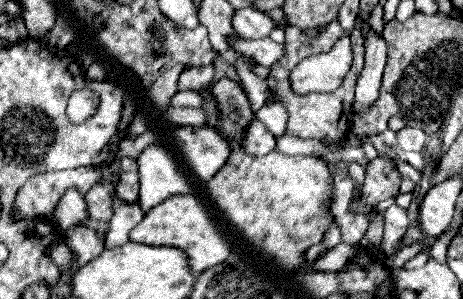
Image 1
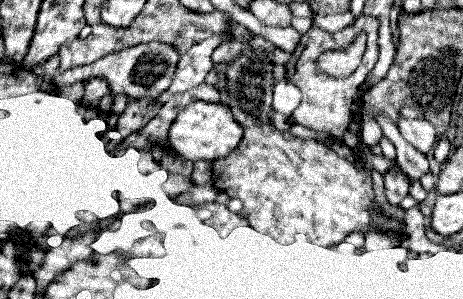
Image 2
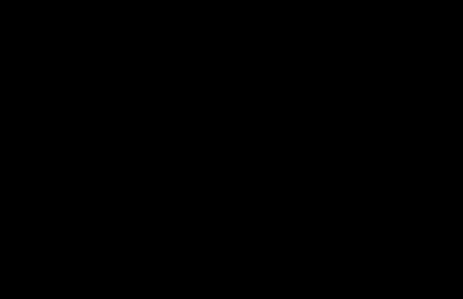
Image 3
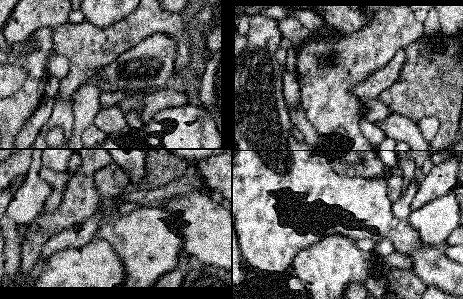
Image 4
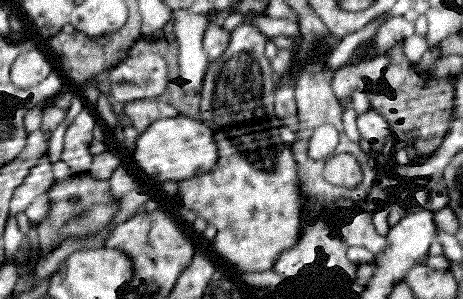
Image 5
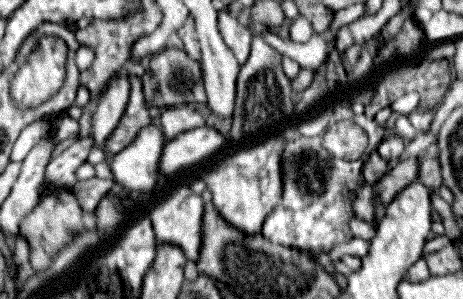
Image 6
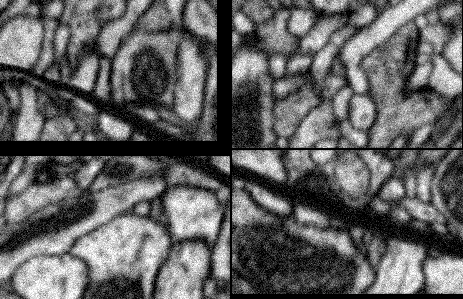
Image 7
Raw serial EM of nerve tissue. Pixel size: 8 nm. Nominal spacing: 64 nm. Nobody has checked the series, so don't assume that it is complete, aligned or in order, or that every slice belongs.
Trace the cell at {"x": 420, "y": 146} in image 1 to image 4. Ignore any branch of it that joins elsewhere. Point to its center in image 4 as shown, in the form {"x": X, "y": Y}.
{"x": 403, "y": 129}

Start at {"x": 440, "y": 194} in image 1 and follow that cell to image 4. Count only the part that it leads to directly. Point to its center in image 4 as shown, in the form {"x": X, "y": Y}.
{"x": 436, "y": 221}

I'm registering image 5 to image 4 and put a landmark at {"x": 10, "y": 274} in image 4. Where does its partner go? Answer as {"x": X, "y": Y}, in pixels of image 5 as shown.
{"x": 27, "y": 276}

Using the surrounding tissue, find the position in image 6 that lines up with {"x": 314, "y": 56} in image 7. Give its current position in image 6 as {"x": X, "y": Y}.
{"x": 325, "y": 60}

